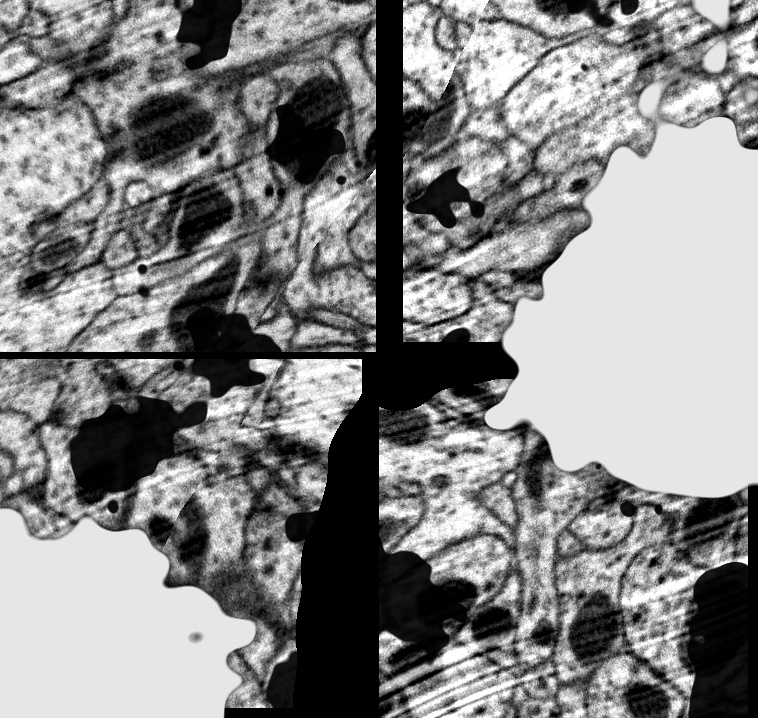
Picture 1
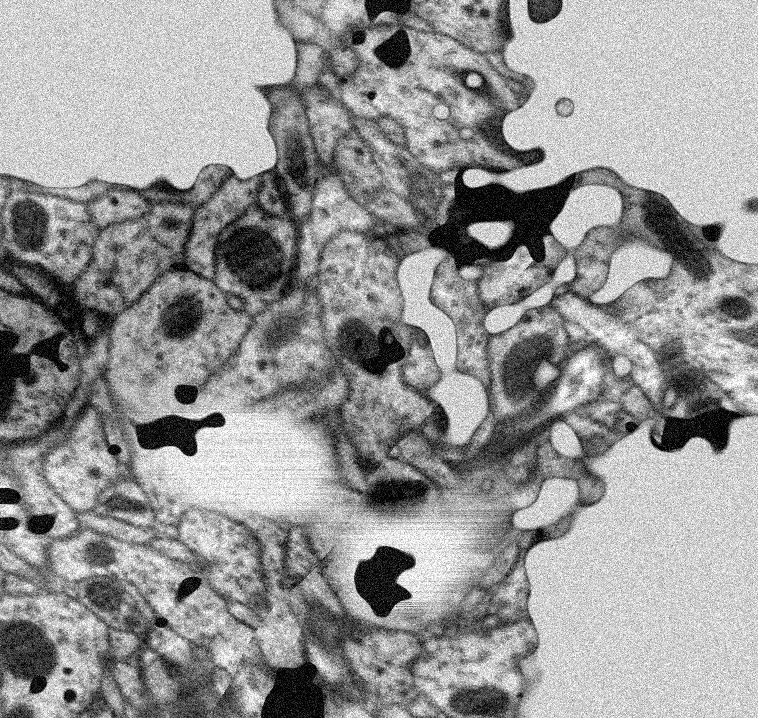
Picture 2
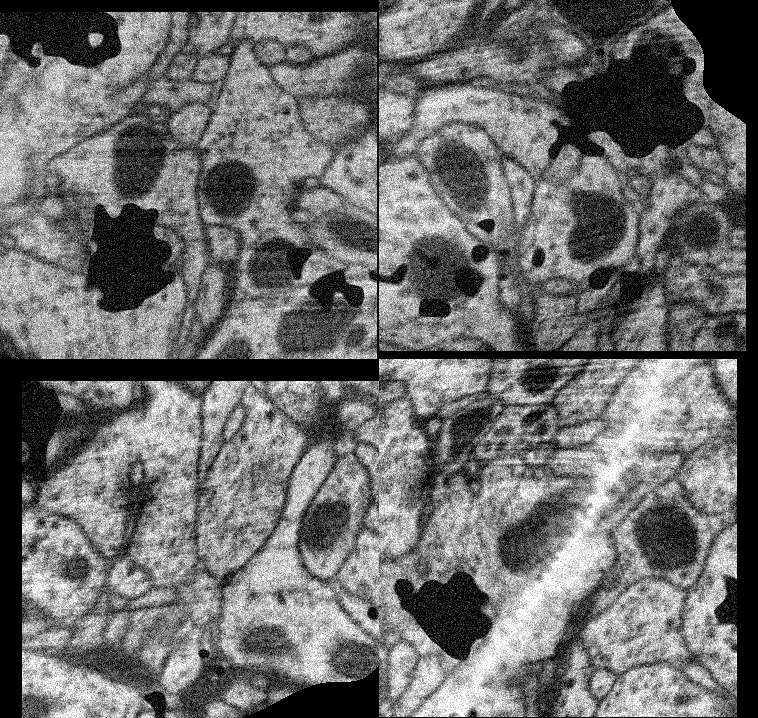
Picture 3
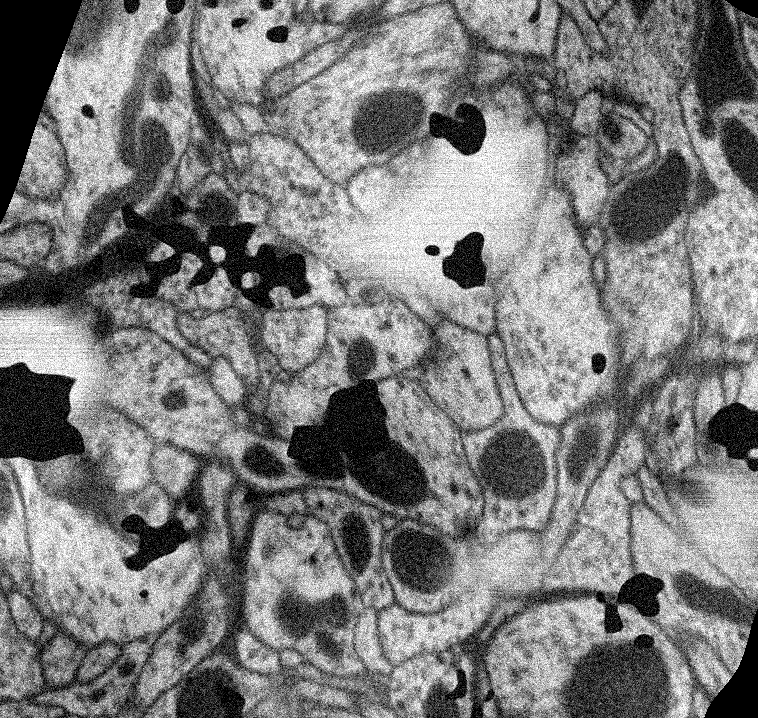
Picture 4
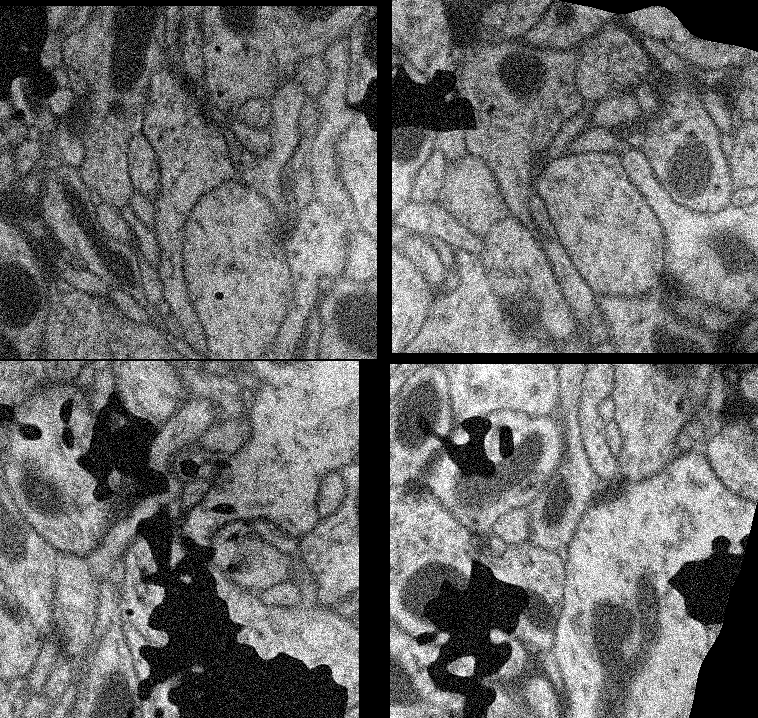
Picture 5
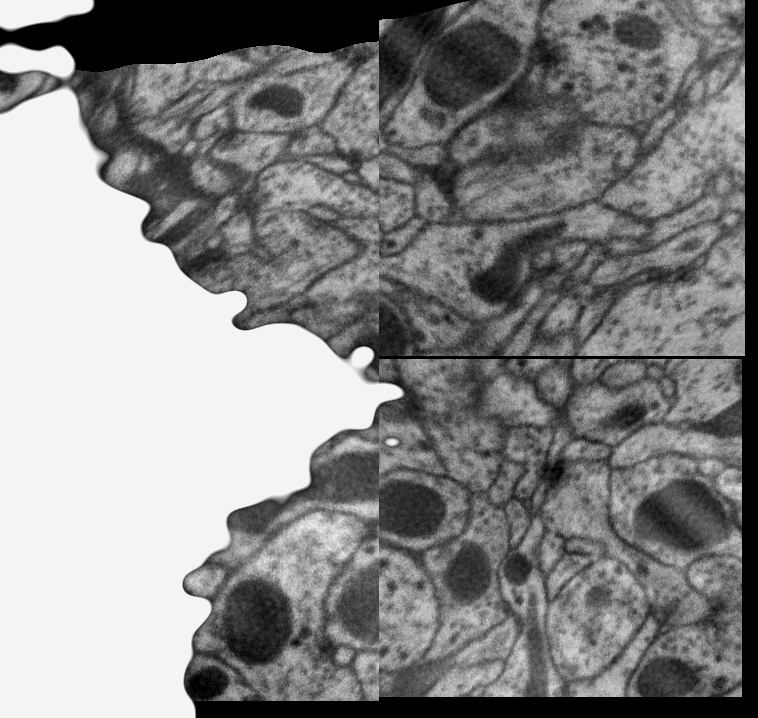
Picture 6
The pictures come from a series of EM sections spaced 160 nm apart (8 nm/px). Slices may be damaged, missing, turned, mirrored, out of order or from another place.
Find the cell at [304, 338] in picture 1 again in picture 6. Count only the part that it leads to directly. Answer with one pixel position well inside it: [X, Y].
[374, 171]

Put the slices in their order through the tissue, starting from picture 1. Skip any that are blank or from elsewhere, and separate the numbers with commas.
1, 6, 5, 3, 4, 2

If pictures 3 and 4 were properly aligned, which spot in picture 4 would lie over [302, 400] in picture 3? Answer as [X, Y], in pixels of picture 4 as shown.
[128, 579]

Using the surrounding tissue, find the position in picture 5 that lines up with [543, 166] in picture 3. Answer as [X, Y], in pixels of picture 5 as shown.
[299, 502]

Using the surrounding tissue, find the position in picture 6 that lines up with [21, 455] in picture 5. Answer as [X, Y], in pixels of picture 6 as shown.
[541, 96]

